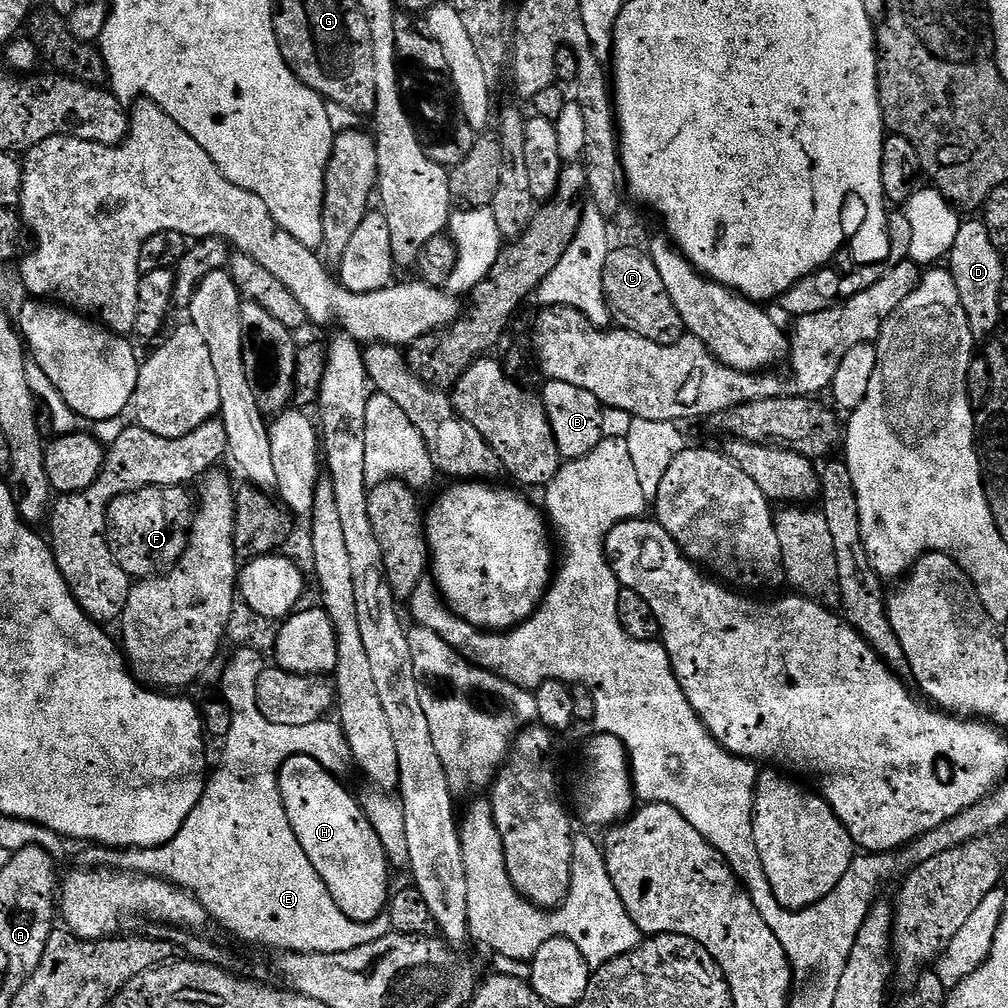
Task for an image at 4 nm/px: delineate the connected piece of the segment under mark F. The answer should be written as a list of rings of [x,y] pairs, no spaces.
[[[187,487],[143,488],[127,492],[108,503],[112,529],[106,533],[108,545],[122,570],[139,582],[167,573],[182,558],[192,531],[194,496]]]

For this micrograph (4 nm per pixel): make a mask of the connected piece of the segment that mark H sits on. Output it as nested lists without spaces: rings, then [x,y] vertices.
[[[294,756],[281,767],[280,775],[281,802],[285,806],[293,832],[301,843],[306,857],[310,858],[312,867],[321,875],[321,881],[326,882],[326,890],[330,890],[335,911],[346,920],[358,922],[361,926],[368,926],[371,920],[376,920],[385,915],[390,899],[388,888],[388,868],[390,861],[381,833],[370,826],[360,801],[351,796],[343,788],[341,781],[335,775],[323,769],[314,758],[308,756]]]

